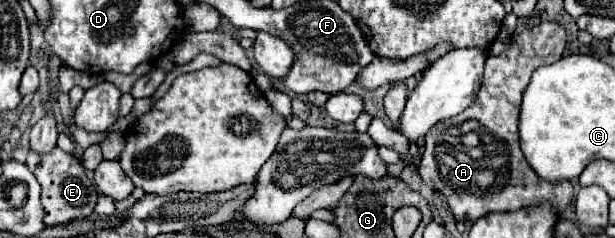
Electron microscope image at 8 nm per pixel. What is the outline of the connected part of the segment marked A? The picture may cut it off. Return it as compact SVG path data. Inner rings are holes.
M542 22L512 36L510 48L504 54L486 58L482 88L472 106L446 122L438 122L438 126L426 134L418 174L432 190L446 196L458 222L476 222L490 212L522 210L542 204L550 204L556 214L562 214L562 210L572 204L572 184L542 182L542 178L530 170L518 144L518 104L530 84L530 76L536 68L562 58L564 46L566 32L554 22ZM468 120L478 122L478 126L474 130L464 130L464 122Z

